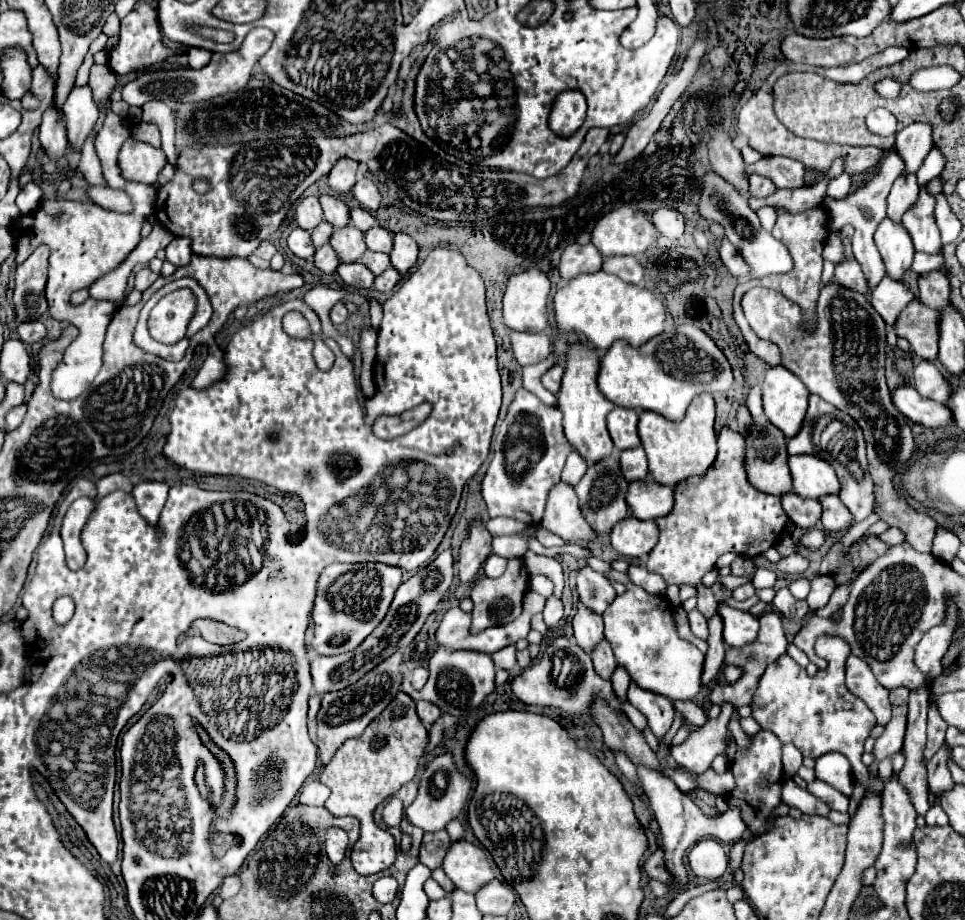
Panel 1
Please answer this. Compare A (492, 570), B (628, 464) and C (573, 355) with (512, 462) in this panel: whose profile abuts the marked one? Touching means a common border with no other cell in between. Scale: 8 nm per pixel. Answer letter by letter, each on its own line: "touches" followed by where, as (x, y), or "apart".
A: apart
B: apart
C: touches (563, 427)

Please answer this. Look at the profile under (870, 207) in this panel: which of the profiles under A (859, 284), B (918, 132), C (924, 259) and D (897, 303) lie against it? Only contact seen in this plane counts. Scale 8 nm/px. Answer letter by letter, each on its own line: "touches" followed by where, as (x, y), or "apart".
A: touches (862, 271)
B: touches (901, 158)
C: apart
D: touches (878, 282)

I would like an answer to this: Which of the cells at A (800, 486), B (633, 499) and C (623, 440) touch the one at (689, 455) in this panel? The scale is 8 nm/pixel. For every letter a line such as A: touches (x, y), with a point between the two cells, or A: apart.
A: apart
B: touches (659, 483)
C: touches (637, 429)

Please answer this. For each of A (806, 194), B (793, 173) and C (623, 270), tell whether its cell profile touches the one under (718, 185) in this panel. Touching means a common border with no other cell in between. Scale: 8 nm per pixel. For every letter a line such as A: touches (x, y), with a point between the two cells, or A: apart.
A: touches (749, 206)
B: apart
C: apart

